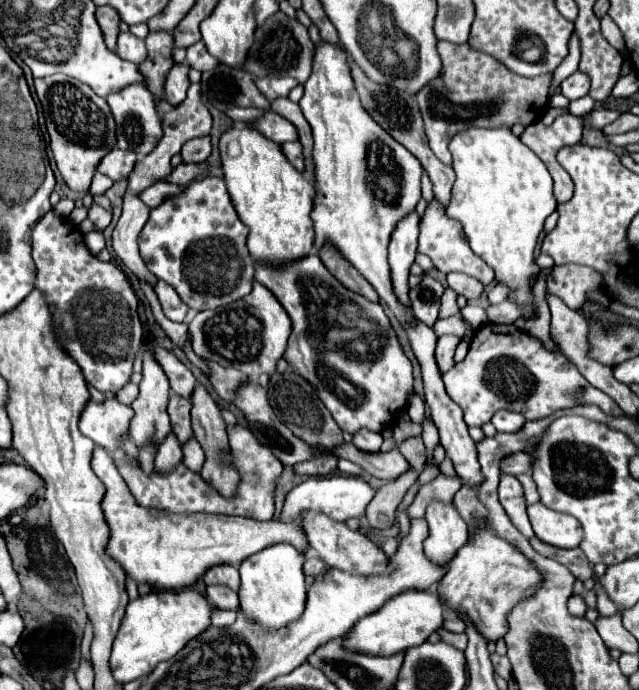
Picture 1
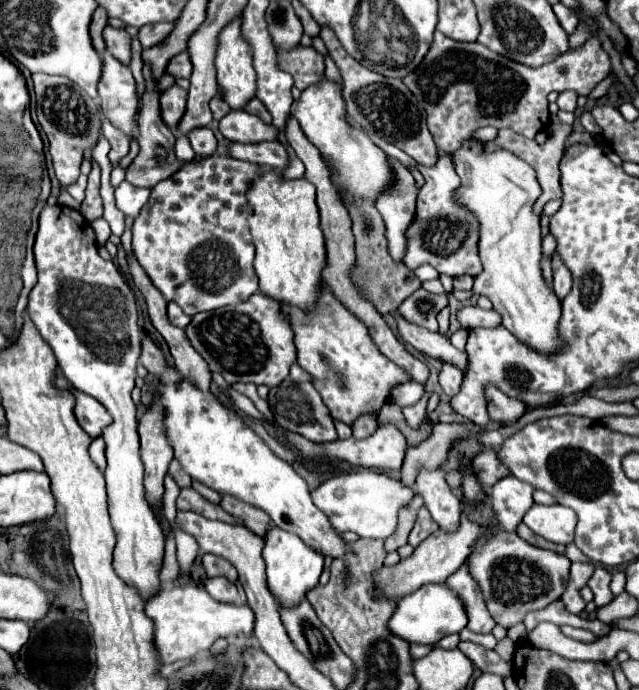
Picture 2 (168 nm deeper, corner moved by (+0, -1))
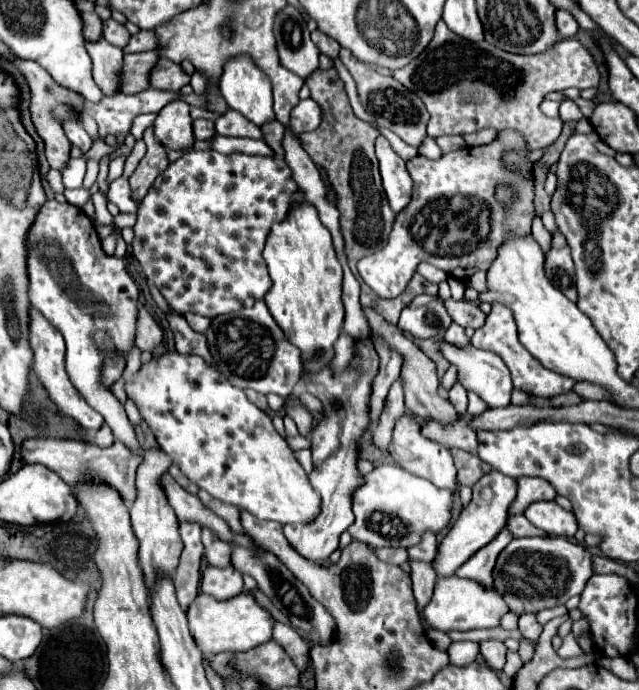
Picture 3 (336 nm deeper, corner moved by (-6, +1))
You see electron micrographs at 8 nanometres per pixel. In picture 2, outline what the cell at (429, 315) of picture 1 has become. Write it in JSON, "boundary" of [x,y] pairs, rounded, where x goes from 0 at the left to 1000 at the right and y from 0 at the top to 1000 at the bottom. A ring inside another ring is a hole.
{"boundary":[[[657,417],[654,423],[648,423],[645,429],[638,429],[626,443],[623,443],[623,455],[645,467],[654,470],[660,475],[670,475],[673,481],[685,481],[685,467],[682,458],[692,446],[701,443],[701,432],[698,429],[685,429],[685,426],[673,426],[664,417]]]}

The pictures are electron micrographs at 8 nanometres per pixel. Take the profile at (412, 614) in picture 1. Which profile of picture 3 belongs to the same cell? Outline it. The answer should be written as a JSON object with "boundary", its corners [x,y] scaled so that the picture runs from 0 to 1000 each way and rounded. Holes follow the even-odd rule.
{"boundary":[[[704,835],[704,838],[685,838],[676,870],[660,884],[660,896],[673,910],[689,916],[707,916],[707,913],[729,916],[742,910],[773,910],[779,907],[782,896],[792,887],[795,887],[792,872],[773,855],[761,855],[742,841]]]}

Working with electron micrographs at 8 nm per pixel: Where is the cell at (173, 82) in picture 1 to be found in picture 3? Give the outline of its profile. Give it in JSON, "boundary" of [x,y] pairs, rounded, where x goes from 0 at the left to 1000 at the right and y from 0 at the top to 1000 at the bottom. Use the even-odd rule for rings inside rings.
{"boundary":[[[285,142],[263,148],[250,159],[250,165],[241,177],[241,194],[263,217],[300,214],[304,194],[300,194],[297,151],[288,148]]]}

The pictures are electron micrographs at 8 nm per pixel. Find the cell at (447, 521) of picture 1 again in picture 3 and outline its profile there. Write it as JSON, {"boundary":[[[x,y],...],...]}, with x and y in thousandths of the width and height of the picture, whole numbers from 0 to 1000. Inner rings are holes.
{"boundary":[[[632,600],[620,612],[613,643],[607,646],[607,655],[642,687],[657,690],[657,693],[670,693],[685,707],[698,707],[698,710],[707,710],[707,713],[717,707],[717,701],[714,701],[714,675],[710,675],[704,652],[689,646],[689,643],[682,643],[682,641],[676,641],[676,638],[670,638],[670,635],[664,635],[657,629],[657,617],[638,600]]]}

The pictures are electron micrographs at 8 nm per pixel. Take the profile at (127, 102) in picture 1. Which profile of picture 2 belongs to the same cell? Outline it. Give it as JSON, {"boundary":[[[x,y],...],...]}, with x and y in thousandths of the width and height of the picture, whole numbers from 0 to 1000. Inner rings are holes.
{"boundary":[[[160,81],[160,110],[153,119],[153,136],[160,142],[160,165],[182,186],[188,186],[200,200],[207,200],[216,188],[213,180],[213,119],[207,104],[191,90],[178,87],[178,81]]]}

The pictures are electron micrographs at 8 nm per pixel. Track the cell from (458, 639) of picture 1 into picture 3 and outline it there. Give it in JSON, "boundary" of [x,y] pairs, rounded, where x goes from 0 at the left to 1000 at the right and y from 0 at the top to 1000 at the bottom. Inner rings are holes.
{"boundary":[[[779,928],[751,930],[751,948],[757,951],[761,962],[770,971],[779,974],[779,971],[789,968],[789,959],[792,959],[792,936],[789,936],[789,930],[779,930]]]}

